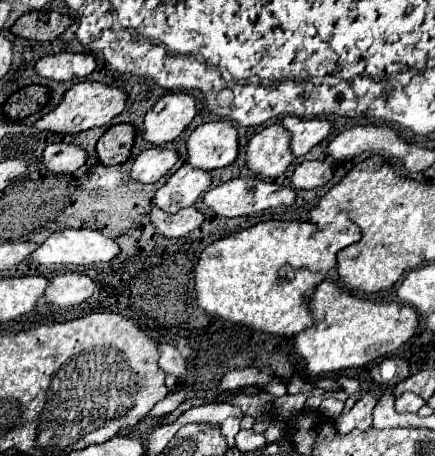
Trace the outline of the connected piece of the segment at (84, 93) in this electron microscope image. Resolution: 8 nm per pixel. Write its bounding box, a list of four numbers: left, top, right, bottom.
[37,81,127,133]

